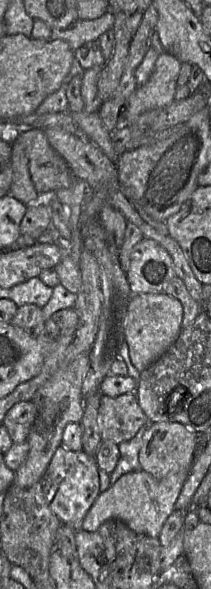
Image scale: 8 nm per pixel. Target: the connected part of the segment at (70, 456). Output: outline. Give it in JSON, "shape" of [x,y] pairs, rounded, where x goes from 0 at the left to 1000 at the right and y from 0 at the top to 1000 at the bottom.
{"shape":[[[299,756],[261,766],[194,815],[199,832],[246,869],[294,890],[384,900],[427,861],[479,837],[469,793],[450,774],[389,766],[336,766]]]}

